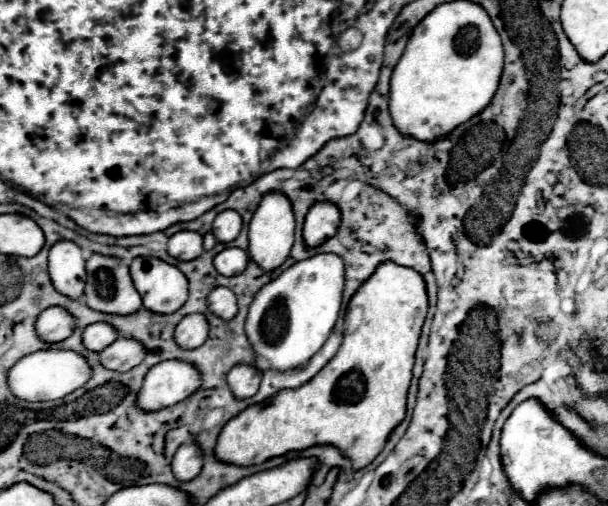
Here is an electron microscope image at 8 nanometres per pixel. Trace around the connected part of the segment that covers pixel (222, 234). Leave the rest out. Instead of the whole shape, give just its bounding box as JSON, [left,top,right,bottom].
[213,210,241,244]

